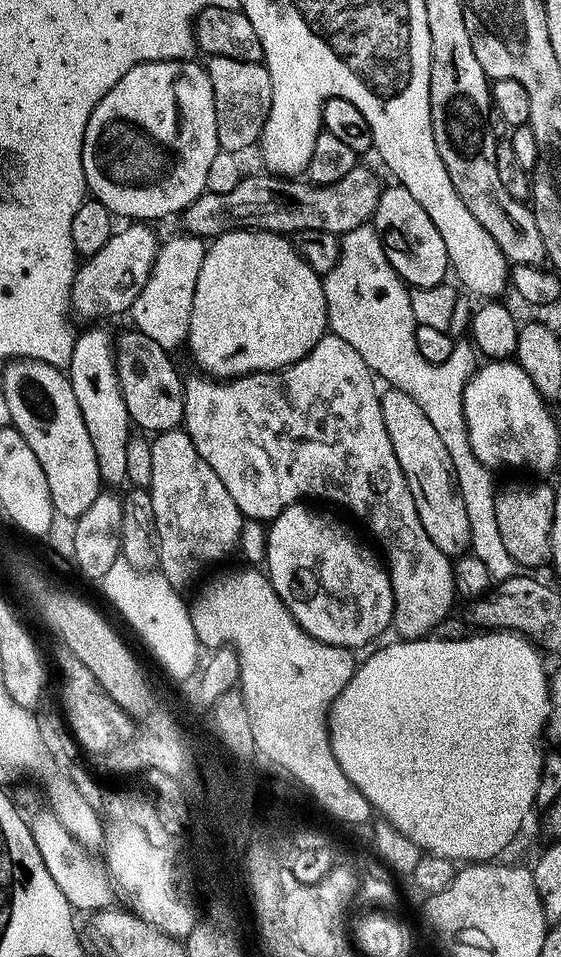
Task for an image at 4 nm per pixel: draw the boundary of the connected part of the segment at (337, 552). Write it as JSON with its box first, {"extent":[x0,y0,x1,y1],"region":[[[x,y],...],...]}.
{"extent":[266,502,394,650],"region":[[[301,502],[291,504],[286,510],[282,510],[282,514],[278,514],[275,520],[271,521],[270,527],[267,529],[268,538],[268,555],[266,557],[266,575],[268,581],[274,586],[274,590],[278,594],[278,598],[282,598],[282,602],[286,606],[286,610],[290,610],[290,614],[294,614],[294,618],[298,622],[298,626],[302,626],[302,630],[306,630],[306,634],[310,634],[314,638],[318,638],[327,644],[333,644],[339,648],[349,650],[357,650],[363,644],[368,644],[371,640],[376,640],[384,631],[389,631],[392,622],[392,611],[394,610],[394,590],[392,583],[388,577],[387,567],[382,563],[381,557],[376,556],[368,548],[363,548],[342,525],[336,520],[327,520],[324,516],[319,516],[316,512],[311,512],[307,508],[307,503]]]}

